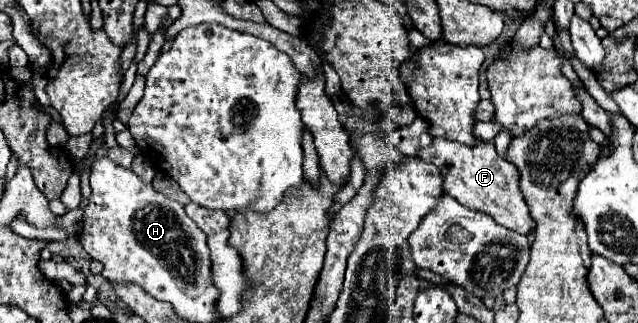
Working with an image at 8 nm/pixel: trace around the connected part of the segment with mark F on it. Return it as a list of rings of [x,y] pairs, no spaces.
[[[435,137],[433,143],[421,151],[417,151],[417,155],[423,161],[433,163],[441,171],[443,191],[447,195],[455,197],[457,201],[461,201],[461,205],[465,205],[469,209],[485,211],[499,225],[525,233],[525,235],[529,235],[535,229],[535,221],[531,219],[527,203],[519,189],[517,167],[513,163],[509,163],[507,159],[499,157],[495,151],[495,145],[491,141],[477,139],[475,145],[463,145],[459,141]]]

